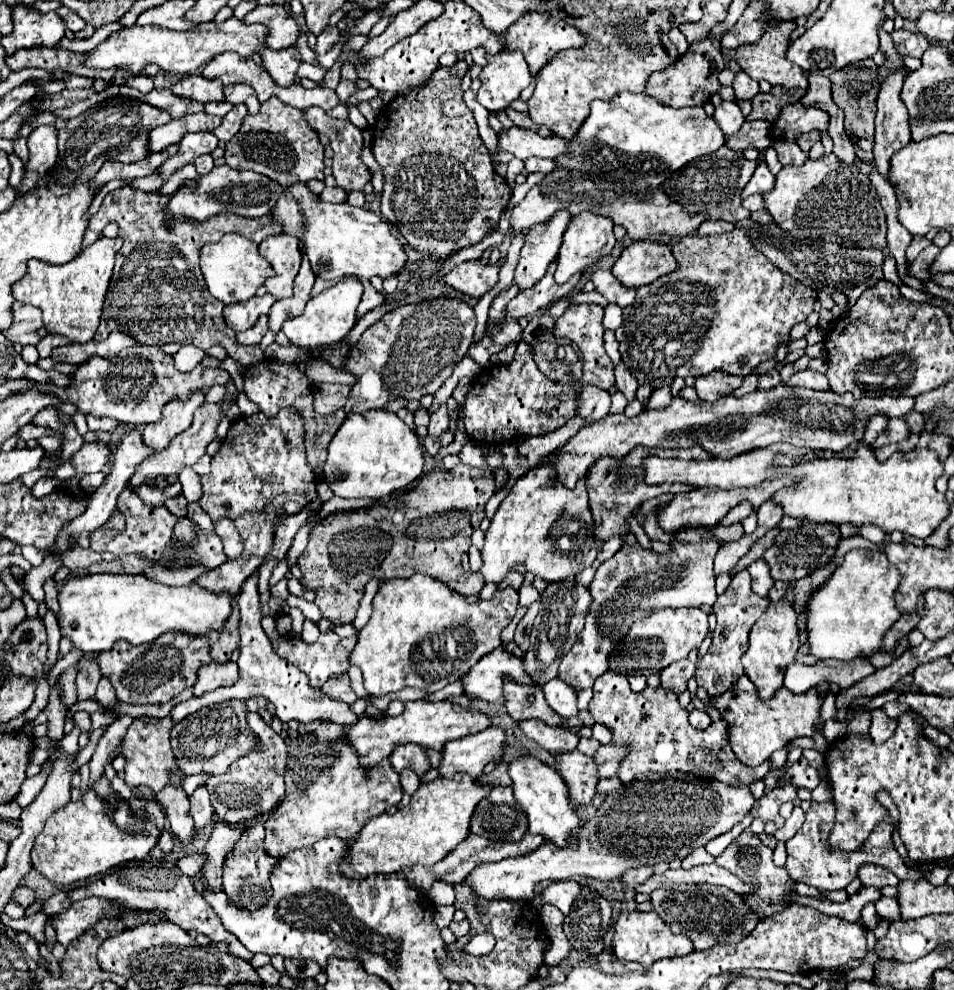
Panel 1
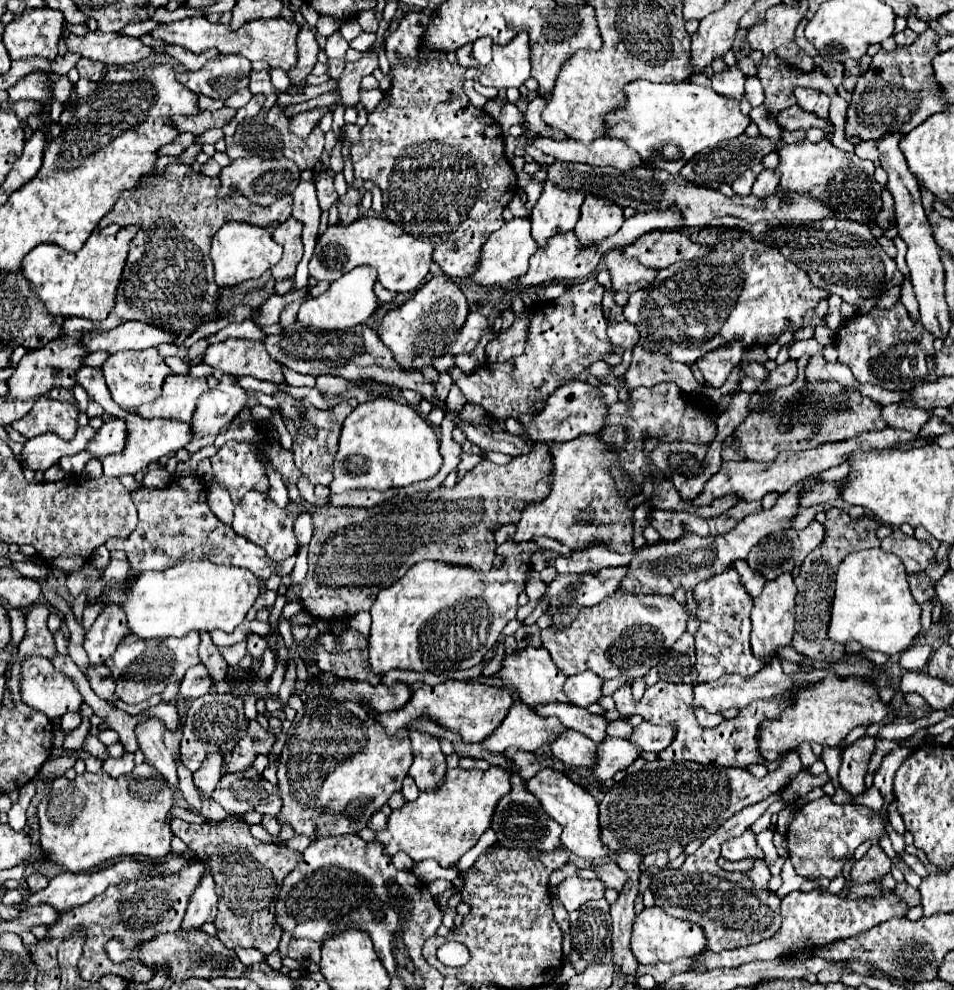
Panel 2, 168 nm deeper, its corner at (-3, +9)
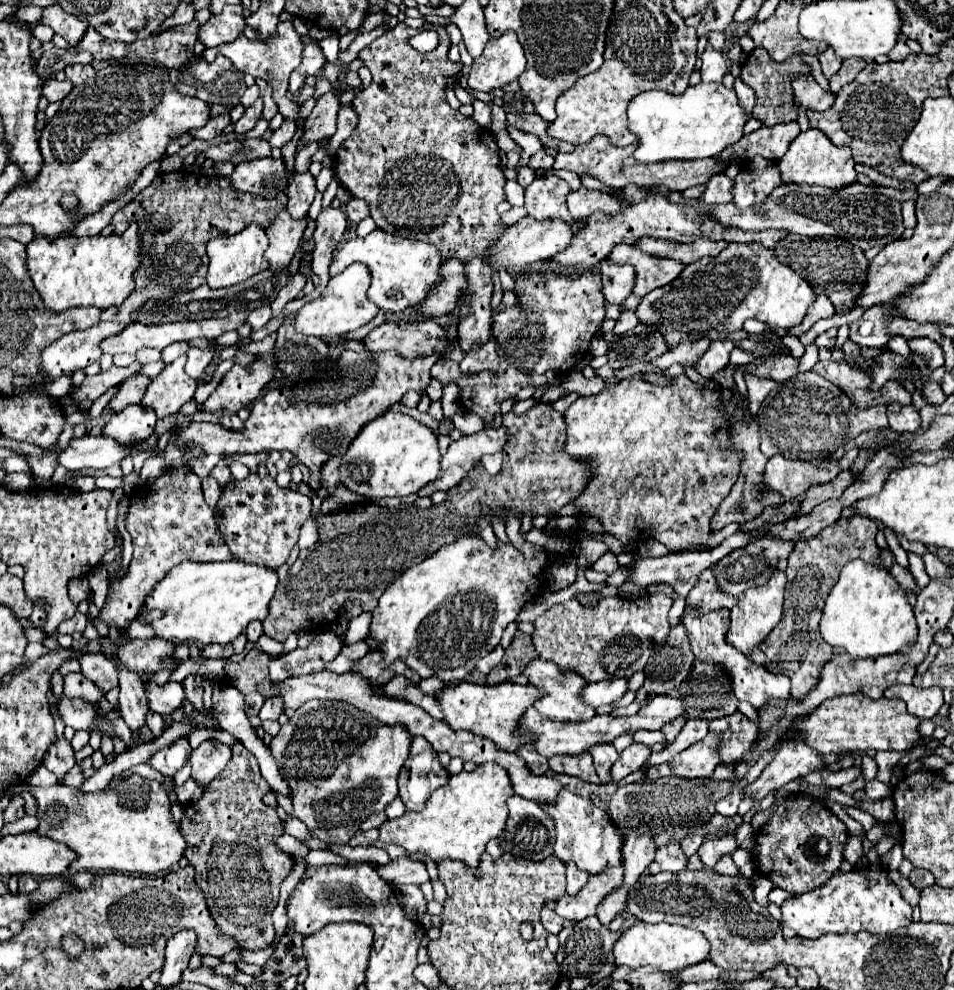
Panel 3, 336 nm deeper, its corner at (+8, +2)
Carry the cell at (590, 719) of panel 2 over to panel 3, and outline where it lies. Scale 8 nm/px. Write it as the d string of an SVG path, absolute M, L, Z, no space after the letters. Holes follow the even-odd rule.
M598 744L598 746L590 746L588 750L594 758L594 768L600 776L602 782L610 782L610 776L608 776L608 770L610 766L618 760L618 752L612 744Z

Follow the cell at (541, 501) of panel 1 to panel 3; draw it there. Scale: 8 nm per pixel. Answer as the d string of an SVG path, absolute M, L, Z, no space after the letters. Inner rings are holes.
M680 374L676 378L676 382L672 386L656 386L650 384L646 380L640 380L638 376L628 378L628 380L620 380L618 384L602 390L596 396L582 396L578 398L566 412L564 412L564 422L566 422L566 432L568 432L568 440L564 442L562 450L570 456L580 458L582 462L590 464L592 470L592 478L588 482L588 486L582 490L582 494L578 494L578 498L574 498L574 506L578 510L578 516L582 518L596 518L602 522L602 528L610 534L614 534L618 540L622 540L624 544L630 542L638 542L638 540L646 540L646 538L656 538L658 542L666 544L666 548L670 552L678 552L688 548L690 544L704 544L710 540L710 536L714 534L710 530L710 518L714 516L714 510L718 510L718 506L722 504L722 500L726 498L726 494L730 492L730 488L734 486L736 478L738 478L738 466L740 466L740 458L742 454L736 452L732 448L730 442L730 424L726 422L726 418L720 414L718 410L718 402L720 402L720 394L718 392L710 392L710 390L698 390L694 386L694 382L686 376Z

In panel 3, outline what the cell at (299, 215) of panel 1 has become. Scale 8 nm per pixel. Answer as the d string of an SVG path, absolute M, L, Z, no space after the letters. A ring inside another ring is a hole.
M376 228L364 238L354 236L346 240L344 246L334 252L328 276L334 278L342 272L342 266L350 266L354 262L362 262L370 270L372 284L368 290L368 298L386 312L404 312L406 308L416 306L426 296L426 292L440 280L438 268L442 264L442 258L432 244L416 240L412 242L408 238L400 238Z

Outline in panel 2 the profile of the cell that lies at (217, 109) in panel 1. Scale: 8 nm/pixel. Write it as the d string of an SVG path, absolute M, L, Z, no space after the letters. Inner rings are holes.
M241 89L241 91L237 91L235 95L231 95L227 101L225 101L225 105L227 107L233 107L233 109L241 109L243 105L247 105L247 101L253 97L253 93L249 91L249 89Z

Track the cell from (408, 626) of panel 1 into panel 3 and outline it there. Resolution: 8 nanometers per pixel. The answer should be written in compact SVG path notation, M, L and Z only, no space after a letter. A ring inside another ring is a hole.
M480 536L460 538L438 552L434 552L424 562L408 568L396 582L392 582L378 600L372 612L370 638L376 642L378 652L384 656L386 666L394 660L406 662L408 668L418 672L422 678L436 676L444 684L462 682L476 662L494 650L508 622L514 622L524 602L532 600L542 584L542 568L548 562L544 548L538 546L534 560L526 560L512 544L498 544L490 548Z

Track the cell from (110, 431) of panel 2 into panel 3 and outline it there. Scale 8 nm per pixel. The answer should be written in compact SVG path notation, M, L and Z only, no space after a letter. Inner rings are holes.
M126 406L122 412L112 414L108 424L102 428L102 434L122 444L140 442L152 434L156 420L158 418L152 410L146 410L142 406Z

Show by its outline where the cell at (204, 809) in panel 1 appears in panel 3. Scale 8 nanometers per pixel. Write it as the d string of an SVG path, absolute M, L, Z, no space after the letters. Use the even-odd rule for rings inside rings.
M216 740L202 742L190 756L192 778L196 780L196 784L200 786L210 784L210 780L214 780L216 774L220 774L222 768L228 764L230 754L232 754L230 746L222 742L216 742Z

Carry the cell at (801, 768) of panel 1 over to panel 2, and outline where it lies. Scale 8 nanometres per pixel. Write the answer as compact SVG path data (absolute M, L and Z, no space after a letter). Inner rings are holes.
M847 655L845 659L825 667L825 669L817 669L813 673L807 675L795 675L793 679L793 687L771 697L771 699L759 699L749 703L749 707L745 707L743 711L739 711L739 715L735 719L725 719L719 727L715 729L703 729L697 721L693 711L689 711L689 699L693 699L693 685L691 683L667 683L667 681L657 681L653 687L649 687L643 695L641 701L635 701L631 695L631 687L623 685L619 691L613 693L617 711L621 711L623 715L641 715L645 721L653 723L653 725L669 725L673 723L677 727L677 739L659 753L661 759L665 761L695 761L695 763L703 763L703 765L719 765L719 767L747 767L751 763L763 763L767 765L769 771L773 771L773 767L777 767L777 763L781 763L781 759L777 761L767 761L761 757L759 753L759 727L765 719L779 719L781 711L785 711L785 707L791 705L793 695L797 695L803 689L809 689L813 685L817 685L821 679L825 679L827 675L835 675L841 679L849 679L849 677L879 677L881 671L875 669L875 665L865 657L865 655Z

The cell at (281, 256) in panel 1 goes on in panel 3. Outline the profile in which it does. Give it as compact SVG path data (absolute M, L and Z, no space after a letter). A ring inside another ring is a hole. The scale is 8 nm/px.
M282 210L276 216L276 220L270 224L270 228L266 230L270 246L264 254L264 258L270 262L272 272L284 270L290 264L304 228L306 228L306 218L292 220L286 210Z

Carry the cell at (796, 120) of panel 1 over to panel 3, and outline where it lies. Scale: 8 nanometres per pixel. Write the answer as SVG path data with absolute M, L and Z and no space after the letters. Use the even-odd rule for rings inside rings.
M802 76L792 82L794 102L806 110L828 110L834 104L834 94L826 94L812 76Z

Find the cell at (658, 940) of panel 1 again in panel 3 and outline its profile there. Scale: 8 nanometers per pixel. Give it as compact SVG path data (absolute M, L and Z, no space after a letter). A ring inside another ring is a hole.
M636 922L614 944L614 958L616 958L616 966L628 966L628 968L652 966L662 972L674 972L706 960L708 950L710 950L710 944L704 938L704 934L698 930L672 926L672 924Z

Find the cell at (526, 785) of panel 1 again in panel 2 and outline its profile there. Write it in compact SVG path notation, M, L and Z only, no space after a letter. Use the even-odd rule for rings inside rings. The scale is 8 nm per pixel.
M541 769L533 779L527 781L527 789L541 801L543 809L547 811L549 817L553 817L561 827L561 843L575 853L577 857L583 857L587 861L595 859L605 859L613 857L615 851L611 851L607 845L601 841L601 827L599 827L599 811L597 811L597 801L593 795L589 795L583 787L573 783L569 777L565 777L559 771L553 769Z

